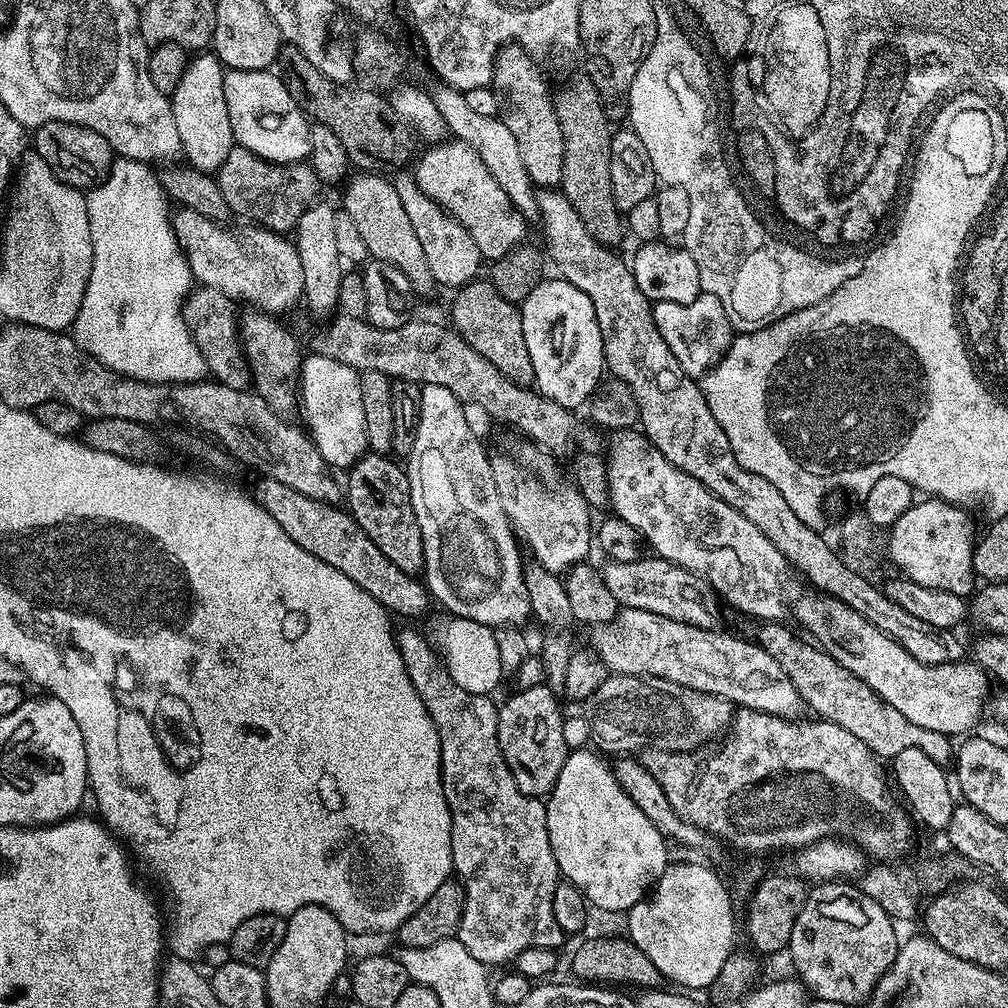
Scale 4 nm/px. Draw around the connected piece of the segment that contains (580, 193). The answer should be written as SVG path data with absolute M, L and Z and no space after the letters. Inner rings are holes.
M591 79L576 80L554 96L558 122L564 139L564 165L558 188L578 210L582 226L599 244L615 249L626 237L626 220L612 197L610 186L610 142L614 131Z

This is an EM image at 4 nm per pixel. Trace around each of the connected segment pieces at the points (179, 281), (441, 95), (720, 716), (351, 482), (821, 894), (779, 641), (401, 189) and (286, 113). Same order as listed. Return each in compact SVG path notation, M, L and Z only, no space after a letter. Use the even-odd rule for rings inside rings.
M117 159L108 172L107 178L100 185L91 189L87 193L86 199L88 217L90 218L90 238L92 239L92 269L90 270L84 301L78 310L76 321L70 329L72 339L86 355L93 356L98 362L102 362L107 368L117 372L119 376L132 376L135 380L144 380L147 384L195 384L203 381L208 372L208 366L184 321L184 302L194 287L192 271L180 244L176 241L170 212L167 212L170 200L160 186L157 173L149 165L137 160Z
M440 86L437 92L432 95L432 101L438 106L438 114L442 114L445 129L455 139L466 142L466 146L474 149L474 154L486 162L486 168L490 174L498 181L498 186L506 190L510 202L524 215L525 221L532 222L537 219L538 209L536 206L537 189L534 187L530 174L526 170L526 162L522 162L522 153L518 150L518 142L514 139L514 134L500 120L499 115L487 116L477 114L466 103L463 92L457 88Z
M609 674L606 682L602 682L602 686L598 686L598 690L594 690L594 694L583 701L582 708L588 719L588 732L593 740L591 743L604 754L636 754L645 748L667 752L694 752L708 746L704 744L710 743L715 736L723 737L734 719L734 706L728 700L653 676Z
M369 451L347 469L346 508L352 513L358 526L366 530L370 542L374 542L374 546L378 546L378 550L382 550L382 554L386 554L386 558L394 562L394 566L406 570L406 574L411 576L420 576L424 570L424 547L422 530L410 502L408 473L401 465L399 468L395 464L395 459L388 459L392 458Z
M824 882L808 892L786 952L792 955L792 968L799 982L816 1000L860 1006L894 962L898 951L897 925L874 898L850 885Z
M764 622L759 625L755 643L782 666L782 674L790 678L794 690L798 690L801 705L806 706L819 719L829 720L842 730L850 730L858 742L862 742L877 758L891 758L902 754L902 750L922 750L922 754L930 754L934 762L947 765L954 756L954 744L949 737L938 734L934 730L922 730L922 726L914 726L910 718L902 718L894 706L890 706L866 682L862 682L850 670L846 670L823 648L807 639L799 640L784 622Z
M404 170L395 177L398 198L402 198L402 206L406 206L406 215L414 225L418 234L418 242L422 242L422 251L426 254L426 266L430 266L430 274L437 285L445 284L451 290L459 290L481 275L482 257L474 238L458 221L448 213L436 200L427 196L416 185L416 177L411 171Z
M267 68L254 70L227 69L224 73L222 90L226 94L226 114L230 114L230 130L233 141L239 147L258 154L258 158L268 160L272 164L299 164L307 161L310 150L310 121L294 102L290 90L284 85L283 76Z

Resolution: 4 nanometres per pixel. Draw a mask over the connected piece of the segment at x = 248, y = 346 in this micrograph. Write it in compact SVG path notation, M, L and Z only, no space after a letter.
M259 310L241 311L238 316L240 342L244 346L244 357L248 360L252 375L252 388L274 410L274 414L292 418L298 412L298 385L302 351L296 336L284 324L279 324L271 312Z

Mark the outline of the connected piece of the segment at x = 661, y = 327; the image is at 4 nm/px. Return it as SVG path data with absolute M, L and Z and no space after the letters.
M702 294L694 302L655 302L652 304L652 318L658 334L666 342L670 354L682 366L682 370L693 378L703 377L728 353L734 339L732 323L718 298Z

